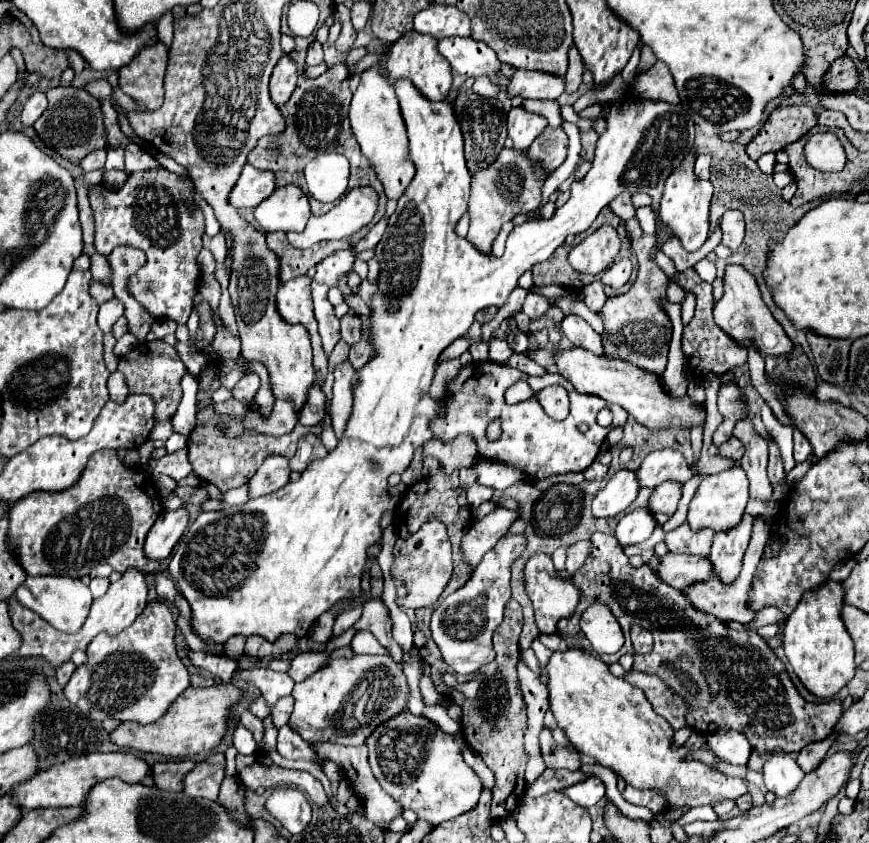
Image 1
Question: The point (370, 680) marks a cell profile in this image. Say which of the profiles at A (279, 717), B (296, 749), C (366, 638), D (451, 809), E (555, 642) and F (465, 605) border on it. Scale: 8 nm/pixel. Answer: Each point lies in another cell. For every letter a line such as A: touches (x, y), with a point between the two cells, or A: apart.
A: touches (292, 708)
B: touches (298, 733)
C: touches (371, 654)
D: touches (383, 722)
E: apart
F: apart

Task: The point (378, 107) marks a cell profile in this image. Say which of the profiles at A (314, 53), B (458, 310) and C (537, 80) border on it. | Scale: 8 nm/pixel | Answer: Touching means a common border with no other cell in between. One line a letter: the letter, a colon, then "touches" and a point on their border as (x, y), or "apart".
A: apart
B: touches (405, 126)
C: apart

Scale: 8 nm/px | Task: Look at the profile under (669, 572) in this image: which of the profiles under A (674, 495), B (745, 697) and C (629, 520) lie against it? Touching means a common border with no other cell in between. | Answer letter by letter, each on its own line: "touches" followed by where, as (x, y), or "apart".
A: apart
B: touches (667, 582)
C: apart

